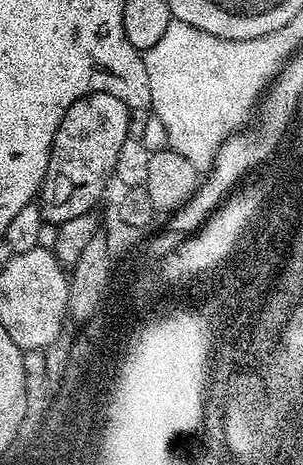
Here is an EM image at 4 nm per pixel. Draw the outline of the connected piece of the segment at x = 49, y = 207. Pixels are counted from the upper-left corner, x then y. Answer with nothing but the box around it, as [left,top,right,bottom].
[39,93,131,225]

